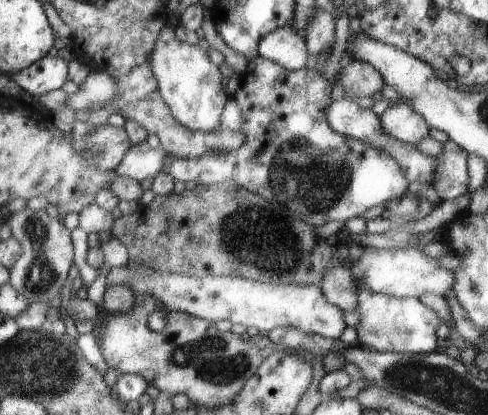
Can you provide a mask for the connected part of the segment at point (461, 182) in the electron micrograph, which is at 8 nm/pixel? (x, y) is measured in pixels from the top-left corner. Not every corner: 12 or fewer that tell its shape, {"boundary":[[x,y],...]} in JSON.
{"boundary":[[452,140],[437,155],[434,189],[443,199],[468,192],[468,152]]}

